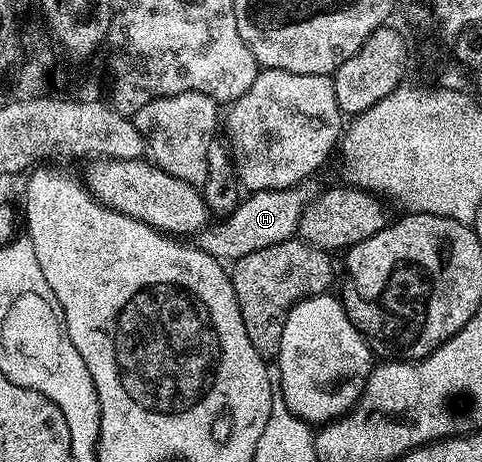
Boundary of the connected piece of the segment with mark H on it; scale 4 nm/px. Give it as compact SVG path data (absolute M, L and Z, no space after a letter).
M289 187L285 190L257 190L252 191L237 208L235 214L213 226L208 225L194 235L193 244L195 248L203 251L223 262L234 262L251 252L269 247L273 243L286 242L296 235L301 208L301 193L299 187Z

